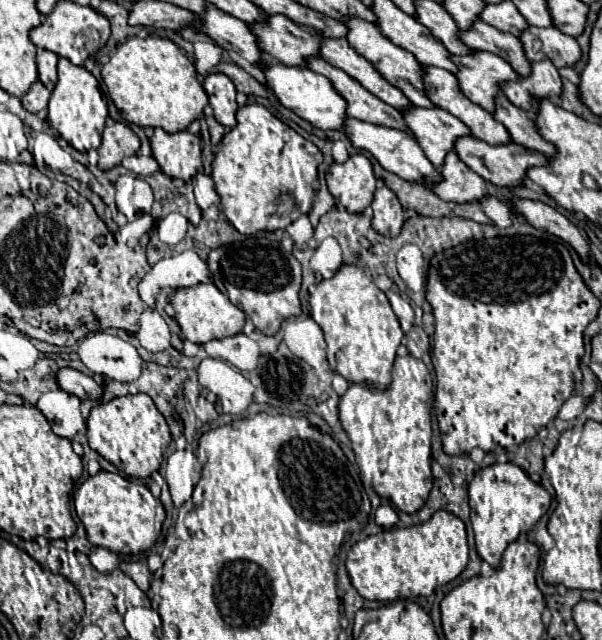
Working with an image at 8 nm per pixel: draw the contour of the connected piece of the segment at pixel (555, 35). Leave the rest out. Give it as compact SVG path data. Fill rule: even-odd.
M528 27L518 39L528 61L550 59L556 67L572 67L582 55L576 39L564 35L556 27Z

